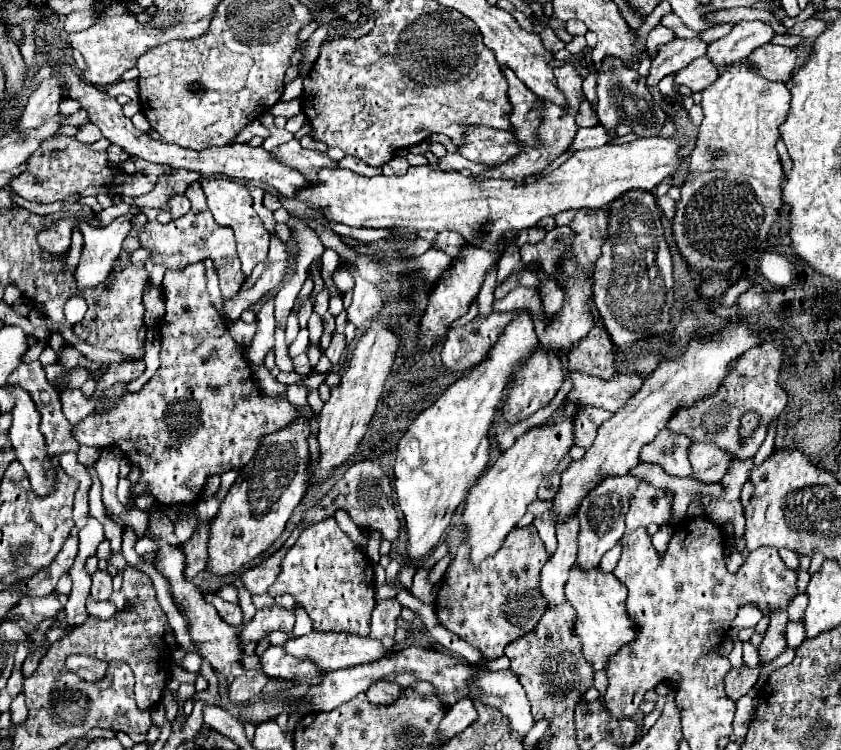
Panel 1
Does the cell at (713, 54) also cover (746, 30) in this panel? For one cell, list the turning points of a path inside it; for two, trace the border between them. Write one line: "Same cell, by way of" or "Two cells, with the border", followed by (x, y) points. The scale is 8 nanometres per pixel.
Same cell, by way of (718, 56), (730, 42)

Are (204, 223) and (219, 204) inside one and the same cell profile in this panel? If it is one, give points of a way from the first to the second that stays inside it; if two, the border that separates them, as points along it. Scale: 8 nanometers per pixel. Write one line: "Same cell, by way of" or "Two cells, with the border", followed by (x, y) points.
Two cells, with the border (200, 181), (207, 198), (207, 207), (211, 210), (214, 220), (220, 226), (233, 228), (239, 258)

